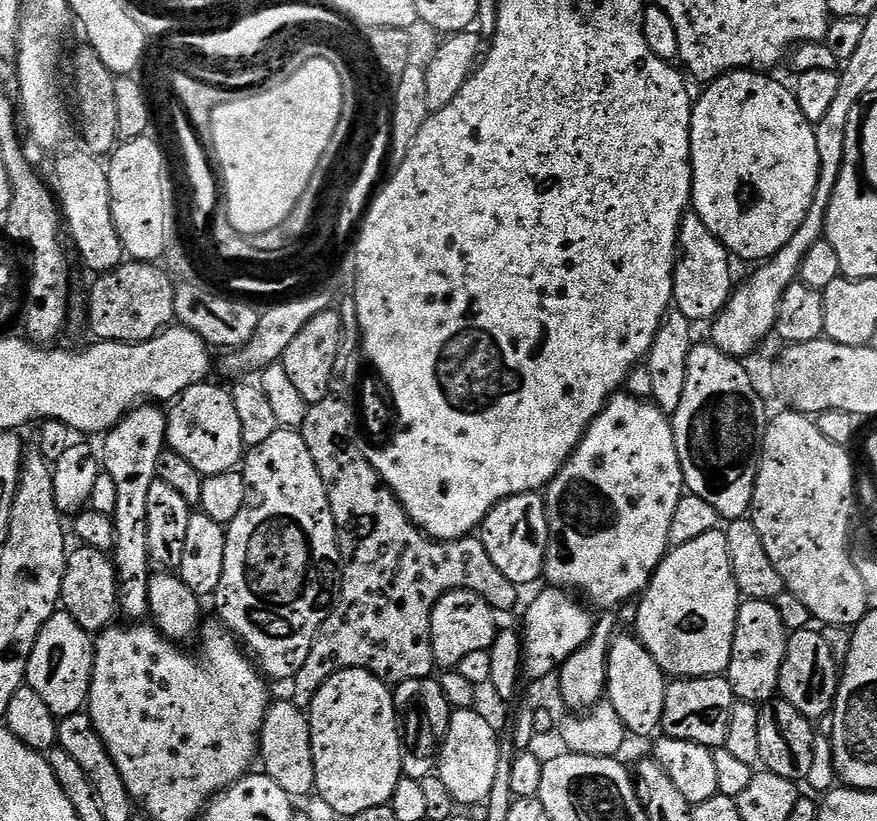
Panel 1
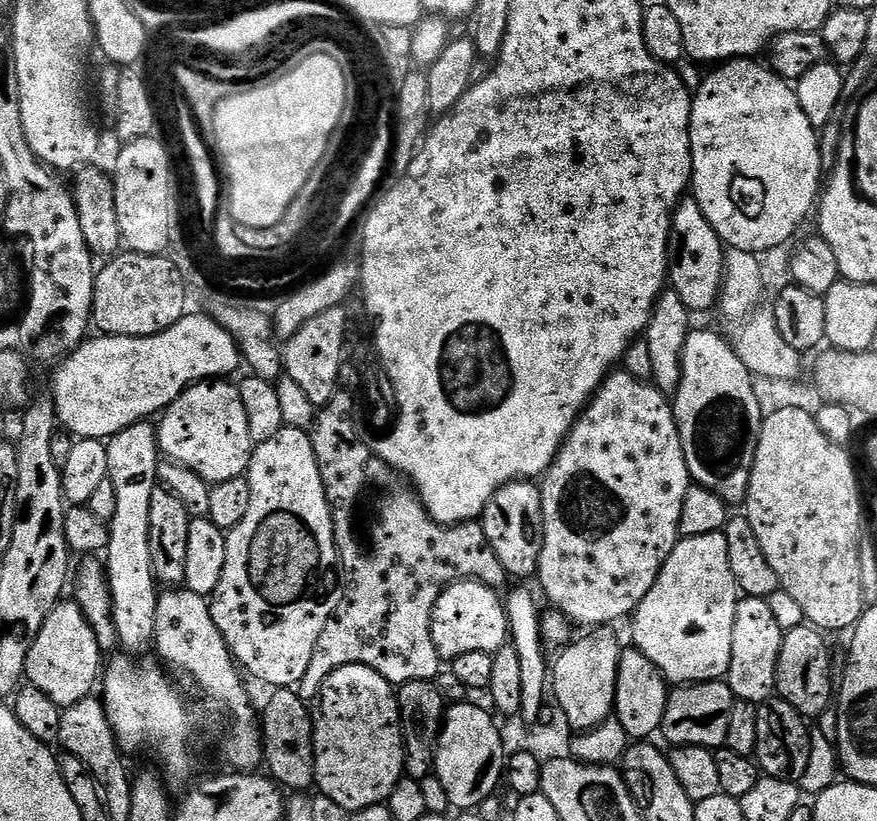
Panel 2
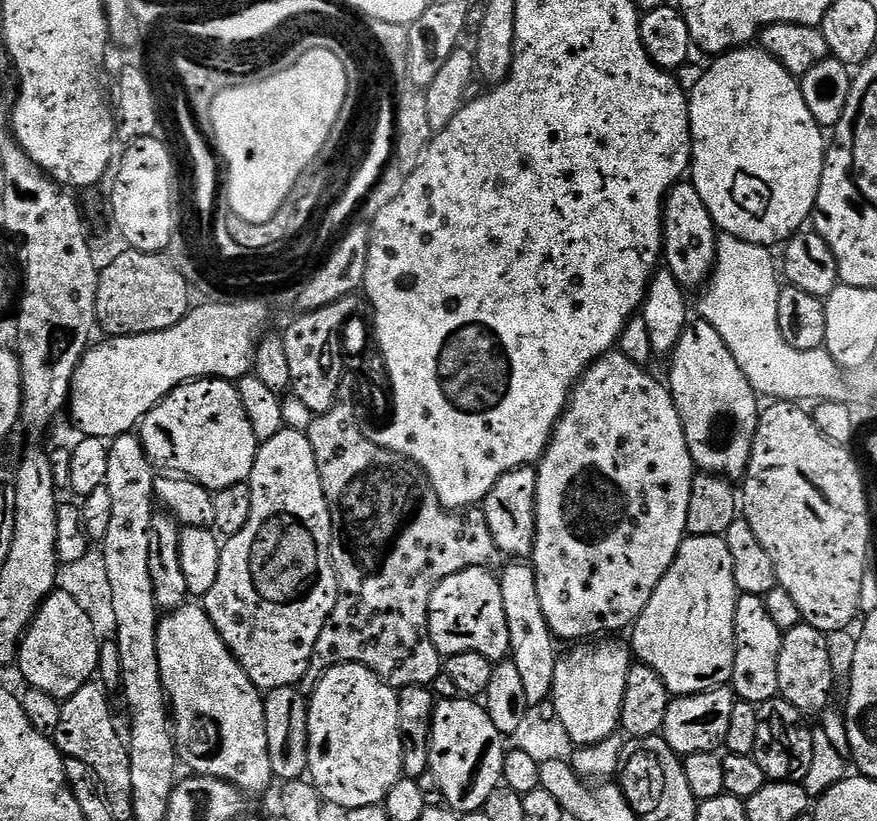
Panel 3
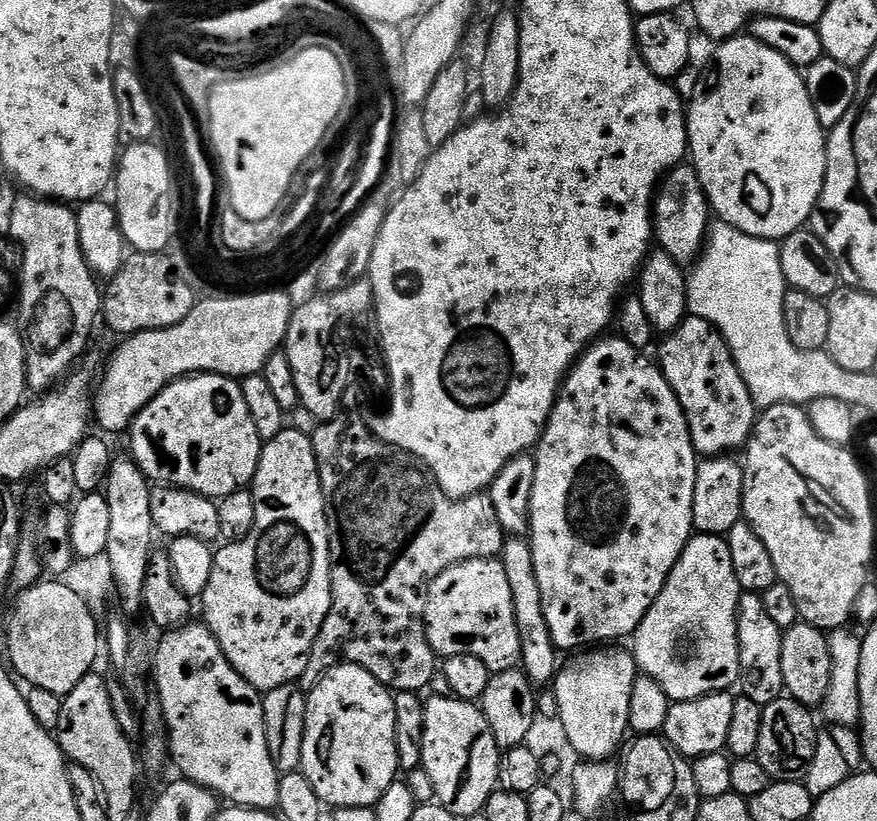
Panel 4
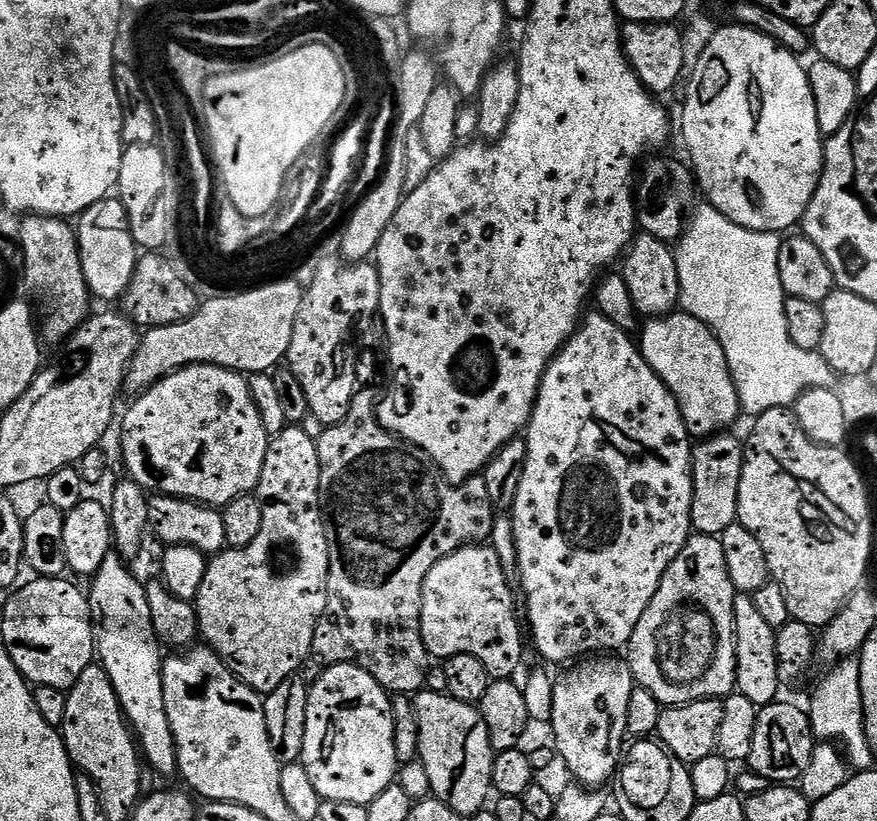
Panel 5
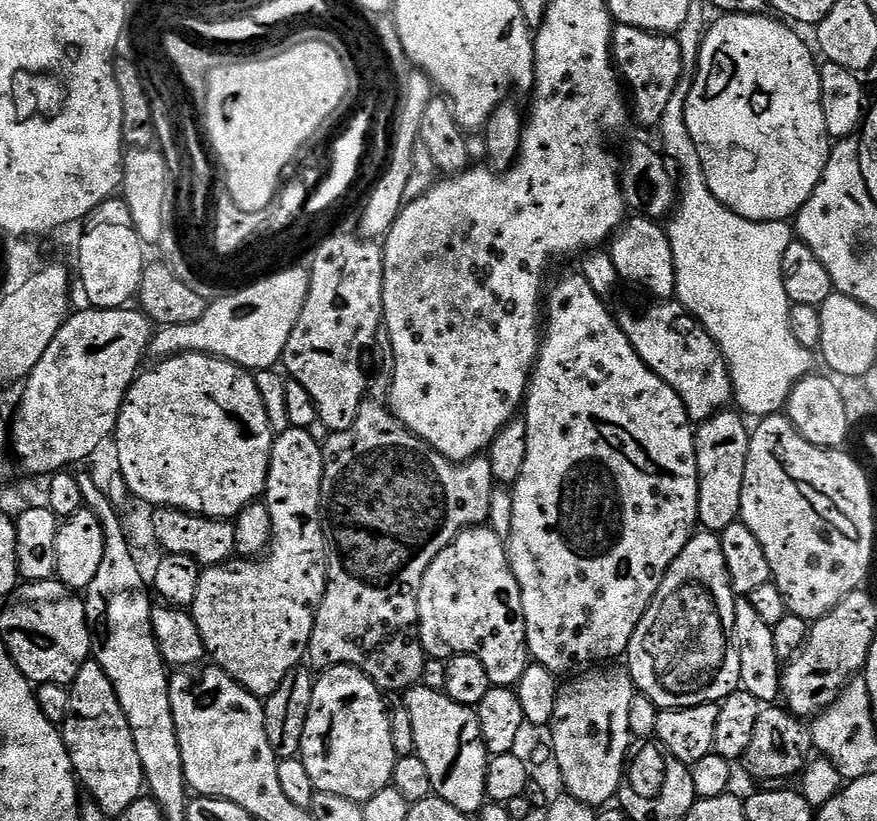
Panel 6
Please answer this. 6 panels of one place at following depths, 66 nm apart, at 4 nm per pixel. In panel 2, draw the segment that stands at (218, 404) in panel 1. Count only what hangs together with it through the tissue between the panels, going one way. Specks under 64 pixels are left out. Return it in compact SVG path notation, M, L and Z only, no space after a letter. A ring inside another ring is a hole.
M217 378L192 385L170 407L164 409L159 417L160 424L155 425L159 451L167 459L194 470L194 474L201 476L209 486L245 475L254 447L250 438L250 426L246 423L246 410L242 407L239 387L235 383L228 383L232 382Z

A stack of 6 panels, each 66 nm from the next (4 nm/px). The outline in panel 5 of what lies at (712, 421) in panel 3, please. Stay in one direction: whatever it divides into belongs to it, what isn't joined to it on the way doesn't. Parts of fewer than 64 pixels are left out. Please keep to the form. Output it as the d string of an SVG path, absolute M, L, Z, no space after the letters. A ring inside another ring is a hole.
M677 310L669 316L649 319L639 329L638 347L645 362L674 394L689 436L715 436L731 429L731 424L742 416L738 390L718 338L689 312Z

